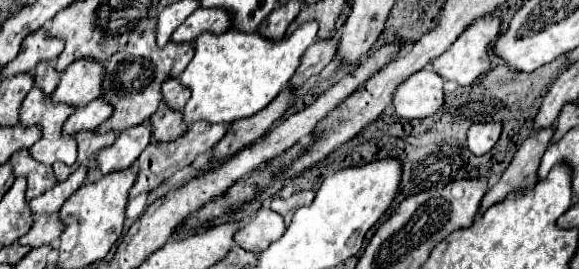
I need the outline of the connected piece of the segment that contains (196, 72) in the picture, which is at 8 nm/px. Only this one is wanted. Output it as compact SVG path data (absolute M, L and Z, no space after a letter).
M317 22L301 24L291 36L281 40L263 38L257 32L241 32L229 28L223 34L201 34L195 42L195 56L181 74L181 84L191 90L191 98L183 108L189 124L207 120L211 124L233 124L263 110L291 80L301 56L317 40Z

